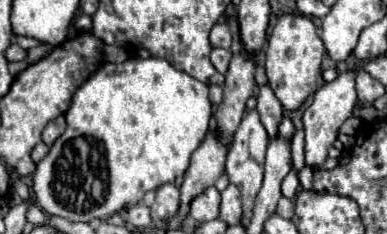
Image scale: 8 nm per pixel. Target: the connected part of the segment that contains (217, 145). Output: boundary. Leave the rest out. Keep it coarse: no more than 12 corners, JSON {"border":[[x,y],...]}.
{"border":[[207,132],[181,186],[189,204],[225,172],[227,144]]}

